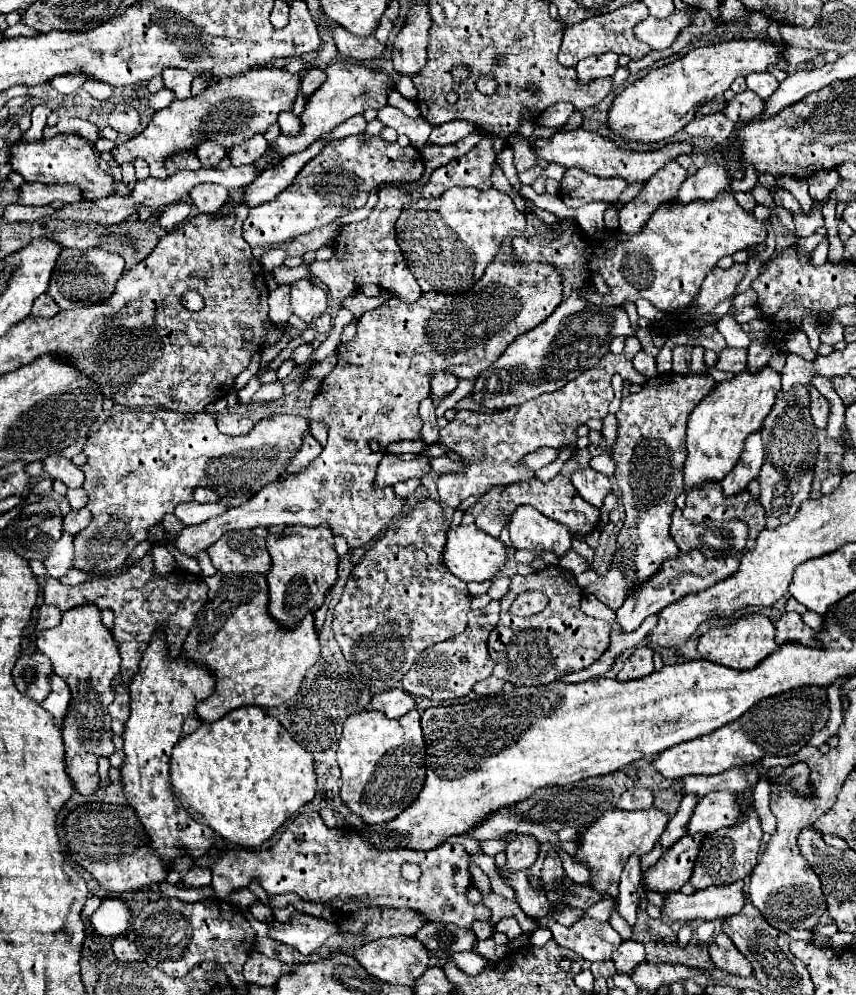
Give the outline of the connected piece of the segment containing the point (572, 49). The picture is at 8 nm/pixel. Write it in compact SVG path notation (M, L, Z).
M632 3L632 5L624 5L612 13L606 15L596 15L590 19L584 19L582 23L576 23L572 27L564 27L564 39L558 51L558 61L560 65L566 67L574 67L578 63L578 57L588 57L588 55L602 55L606 51L614 51L618 55L630 55L634 59L644 57L650 47L646 43L640 43L634 37L634 23L640 19L648 17L648 7L644 7L644 3Z

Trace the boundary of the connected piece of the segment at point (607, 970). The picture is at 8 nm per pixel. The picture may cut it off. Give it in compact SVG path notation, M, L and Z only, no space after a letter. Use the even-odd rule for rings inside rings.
M608 959L608 961L600 961L600 963L592 963L592 975L594 975L596 979L600 979L600 977L608 979L608 977L618 975L618 969L614 967L614 961Z

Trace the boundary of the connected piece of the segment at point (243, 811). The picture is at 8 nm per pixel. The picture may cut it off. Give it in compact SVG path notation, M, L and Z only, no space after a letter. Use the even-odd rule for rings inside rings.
M254 705L238 707L218 721L202 723L194 733L182 737L172 749L170 779L174 795L194 821L212 827L224 839L248 849L268 841L286 819L314 797L316 791L312 753L300 747L278 719Z

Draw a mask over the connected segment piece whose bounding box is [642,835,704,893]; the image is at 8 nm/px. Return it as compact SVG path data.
M686 835L678 839L678 843L674 843L670 849L666 849L658 863L644 871L644 887L656 893L680 891L680 887L692 875L692 859L696 859L702 837L704 835Z

